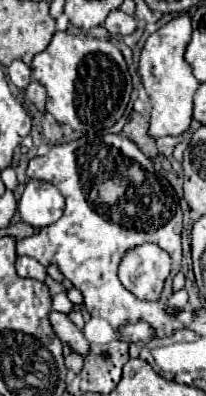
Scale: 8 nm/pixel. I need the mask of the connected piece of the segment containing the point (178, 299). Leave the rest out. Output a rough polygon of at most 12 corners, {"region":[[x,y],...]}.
{"region":[[186,289],[174,293],[168,301],[168,313],[176,315],[186,307]]}

